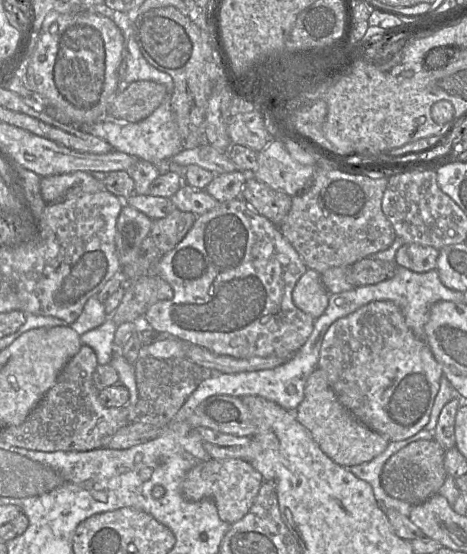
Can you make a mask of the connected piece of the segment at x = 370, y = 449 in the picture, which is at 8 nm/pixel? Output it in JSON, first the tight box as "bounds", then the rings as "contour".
{"bounds":[294,367,390,468],"contour":[[[318,367],[307,379],[304,398],[294,412],[297,420],[309,430],[321,450],[346,468],[372,460],[381,454],[390,442],[362,424],[339,402],[328,384],[325,372]]]}

